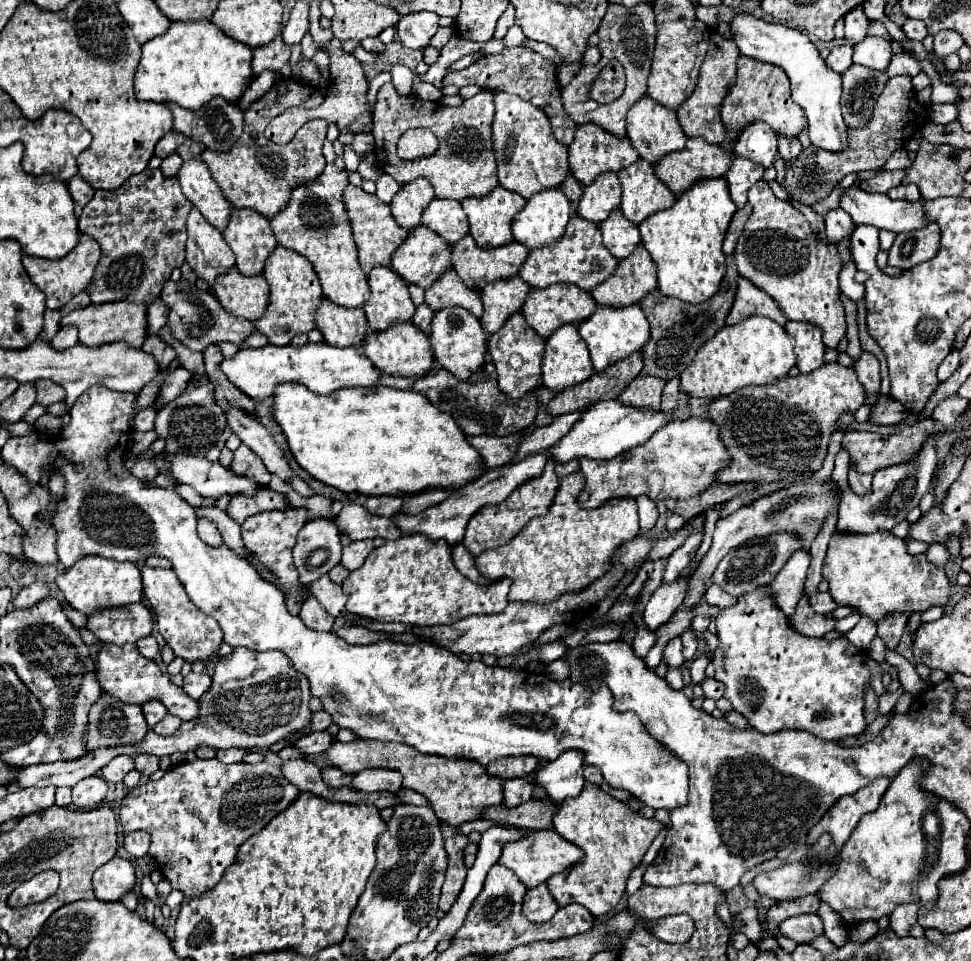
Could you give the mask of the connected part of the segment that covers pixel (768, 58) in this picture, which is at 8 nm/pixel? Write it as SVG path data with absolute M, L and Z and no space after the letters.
M738 13L730 23L730 33L732 33L732 41L740 49L740 55L746 55L764 63L772 63L786 71L792 83L792 99L806 111L812 145L826 151L842 151L848 143L846 123L840 115L842 77L836 71L826 67L816 45L798 29L790 29L780 23L770 23L750 13Z

